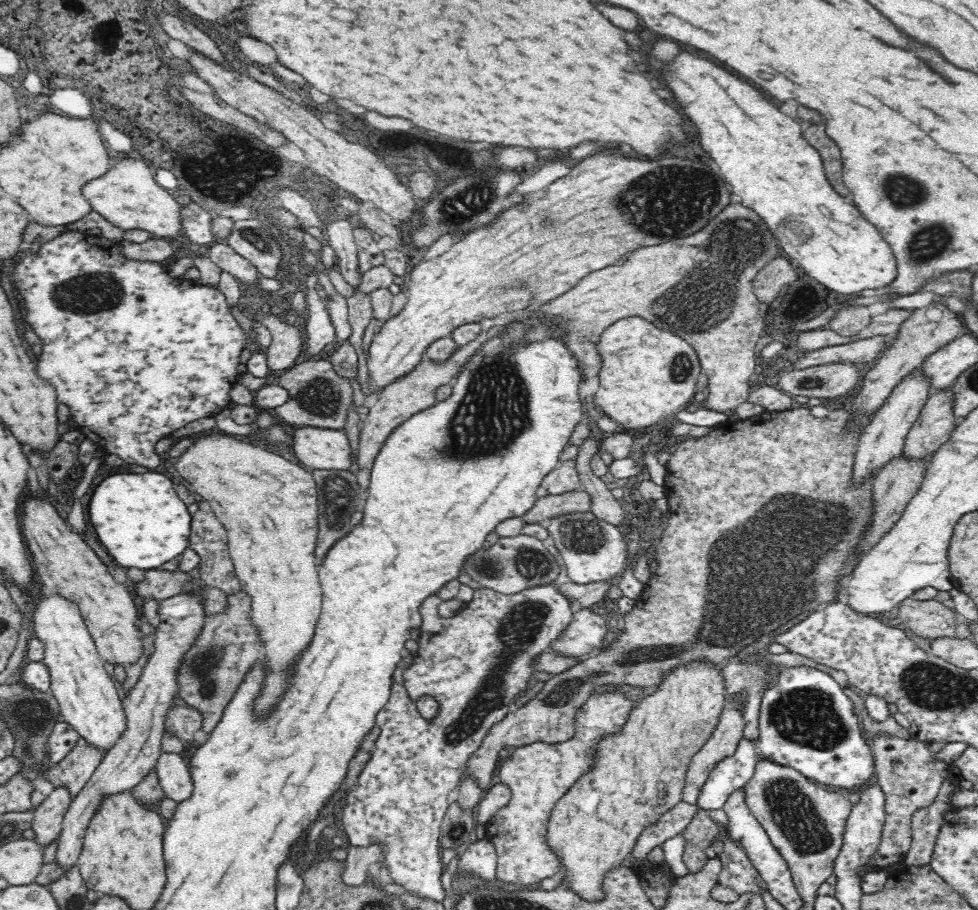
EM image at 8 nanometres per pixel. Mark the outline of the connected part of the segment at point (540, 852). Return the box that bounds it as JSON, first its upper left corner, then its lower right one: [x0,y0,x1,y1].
[486,693,634,888]

